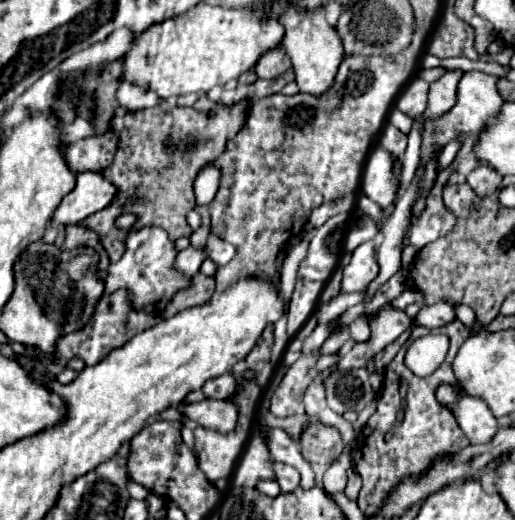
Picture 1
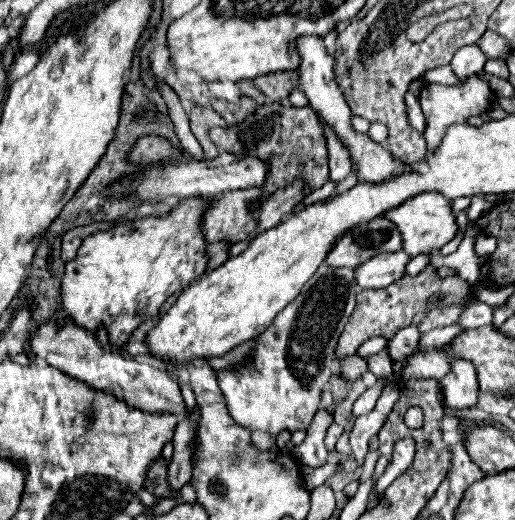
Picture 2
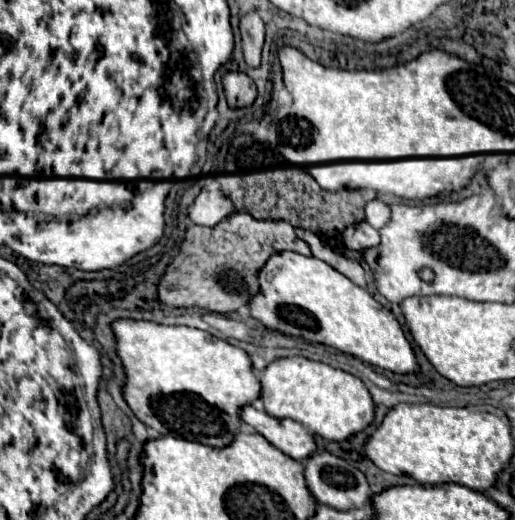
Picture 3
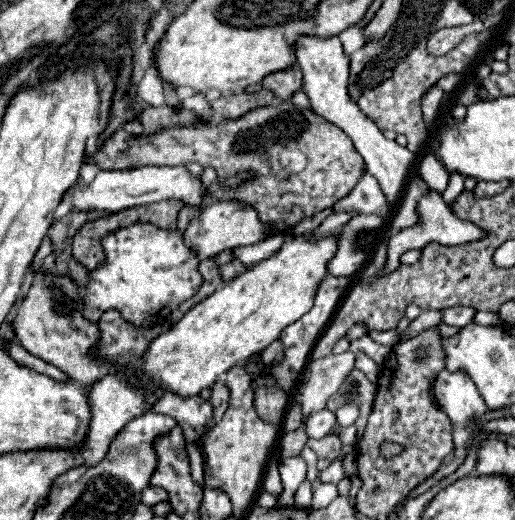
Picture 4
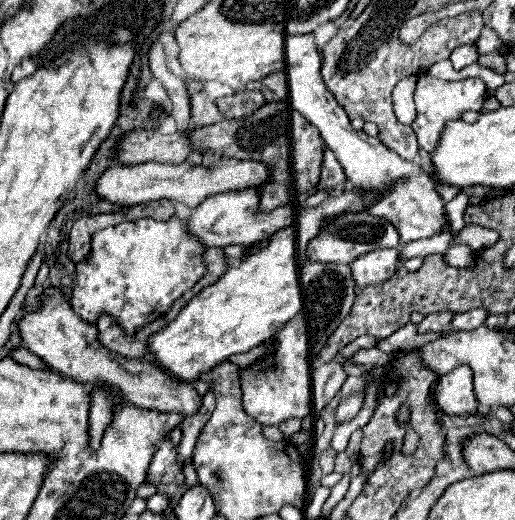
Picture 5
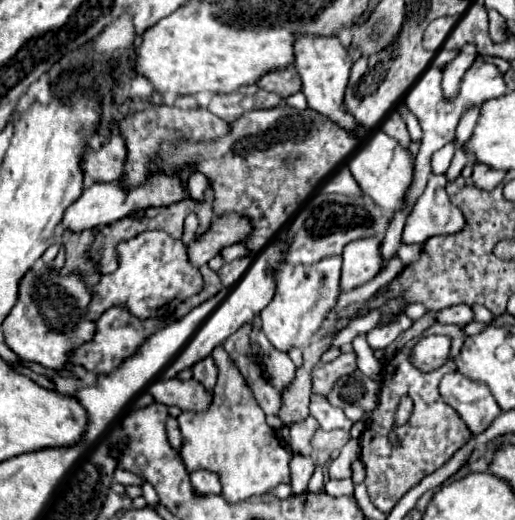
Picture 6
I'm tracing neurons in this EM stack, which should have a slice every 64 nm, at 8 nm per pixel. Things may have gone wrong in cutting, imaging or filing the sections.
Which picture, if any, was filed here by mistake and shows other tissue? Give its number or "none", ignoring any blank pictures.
3

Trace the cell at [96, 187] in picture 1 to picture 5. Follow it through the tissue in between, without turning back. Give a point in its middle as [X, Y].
[135, 185]

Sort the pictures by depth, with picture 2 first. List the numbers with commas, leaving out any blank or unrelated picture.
2, 5, 4, 6, 1

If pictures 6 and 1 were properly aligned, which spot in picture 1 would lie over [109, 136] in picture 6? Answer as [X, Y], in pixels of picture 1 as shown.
[108, 130]

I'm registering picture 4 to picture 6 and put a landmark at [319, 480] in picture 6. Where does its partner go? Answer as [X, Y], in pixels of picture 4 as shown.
[308, 486]

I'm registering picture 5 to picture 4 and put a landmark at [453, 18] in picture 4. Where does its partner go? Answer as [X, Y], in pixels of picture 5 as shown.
[425, 8]

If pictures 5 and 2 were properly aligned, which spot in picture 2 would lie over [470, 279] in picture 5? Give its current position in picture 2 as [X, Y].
[468, 282]

